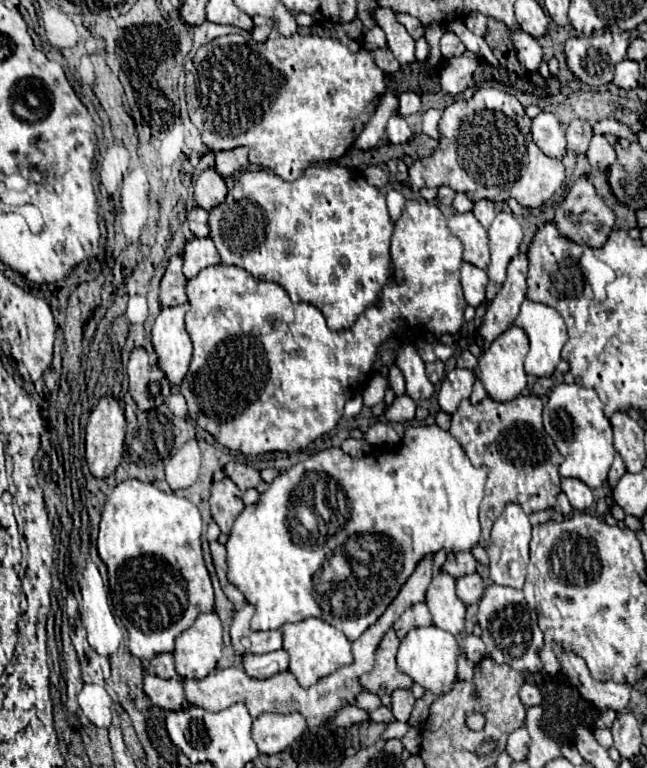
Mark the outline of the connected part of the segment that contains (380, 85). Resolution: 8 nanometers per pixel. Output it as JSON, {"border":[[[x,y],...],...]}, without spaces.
{"border":[[[276,29],[270,33],[270,37],[264,41],[264,43],[256,43],[252,39],[246,39],[246,35],[224,35],[224,37],[216,37],[214,41],[202,45],[196,55],[194,55],[194,67],[190,73],[186,73],[186,101],[188,101],[188,113],[190,113],[190,119],[192,123],[196,125],[196,129],[200,131],[202,135],[202,143],[218,153],[218,151],[226,151],[226,149],[236,149],[238,145],[246,145],[250,149],[250,163],[258,165],[258,167],[264,167],[264,169],[270,169],[274,171],[276,175],[280,175],[284,181],[294,181],[302,175],[302,171],[306,167],[310,167],[312,163],[322,163],[322,161],[328,161],[328,159],[338,159],[342,157],[350,147],[352,143],[356,141],[356,137],[360,135],[360,131],[364,129],[364,125],[370,121],[370,117],[374,115],[376,107],[378,107],[378,101],[380,97],[384,95],[386,91],[386,83],[384,83],[384,71],[374,63],[370,51],[362,49],[358,53],[352,53],[346,45],[342,45],[338,39],[322,39],[318,35],[290,35],[290,37],[284,37],[280,35]]]}

